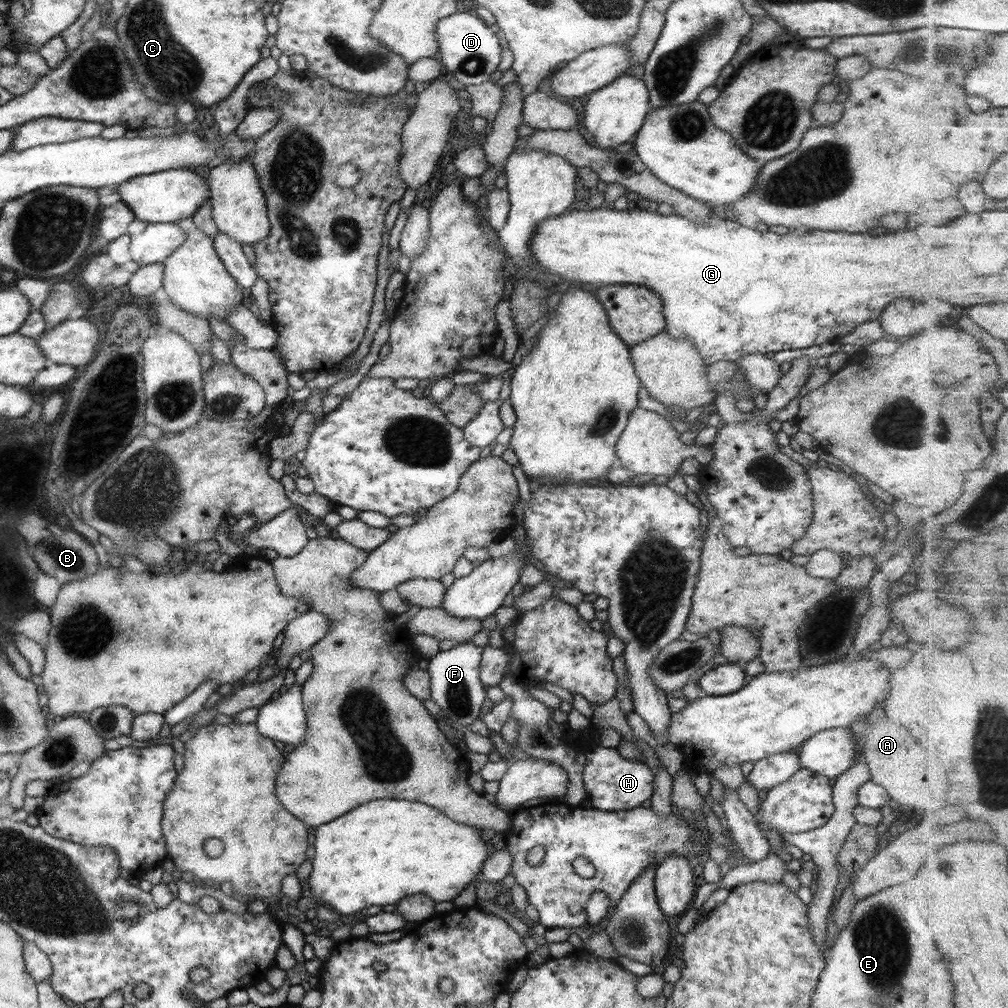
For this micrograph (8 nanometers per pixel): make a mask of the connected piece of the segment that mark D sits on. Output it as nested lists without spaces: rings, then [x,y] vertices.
[[[458,10],[440,20],[436,32],[439,52],[442,55],[441,64],[462,85],[480,85],[490,81],[492,74],[499,70],[505,44],[499,32],[493,32],[490,25],[484,23],[480,17],[469,14],[467,10]]]

